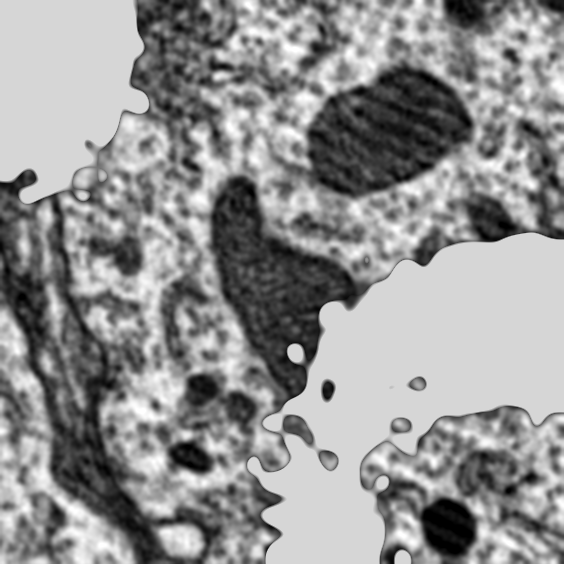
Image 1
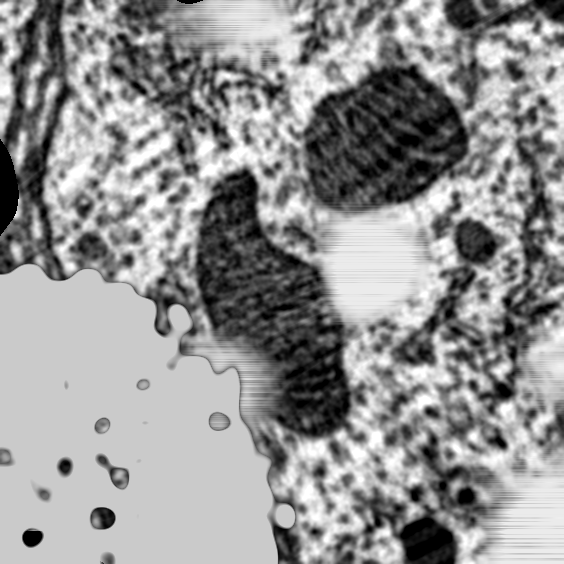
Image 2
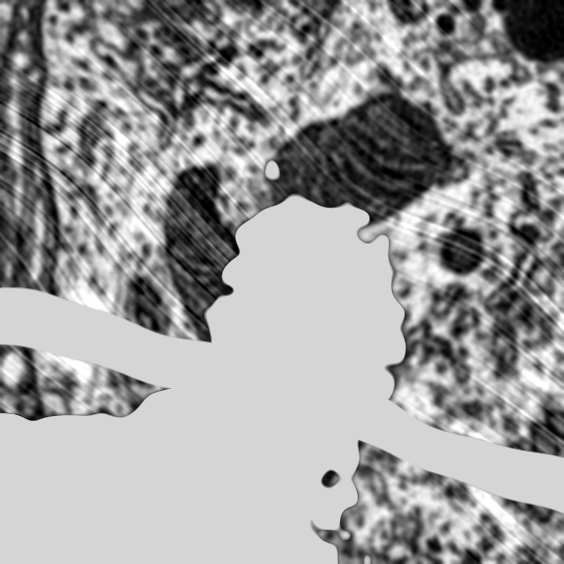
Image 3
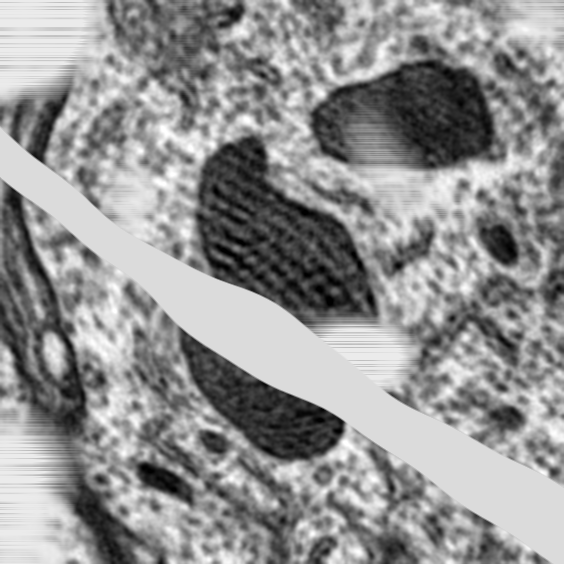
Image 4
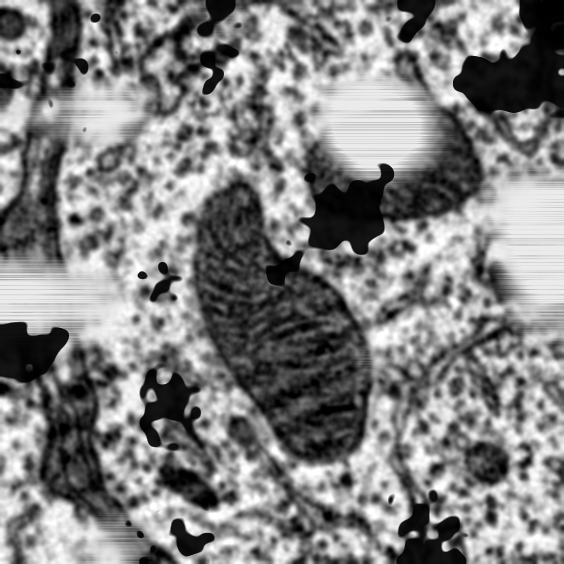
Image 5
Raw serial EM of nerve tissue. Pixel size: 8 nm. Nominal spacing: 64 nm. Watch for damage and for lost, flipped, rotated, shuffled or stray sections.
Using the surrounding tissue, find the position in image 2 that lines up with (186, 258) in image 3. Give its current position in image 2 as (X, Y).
(215, 266)

